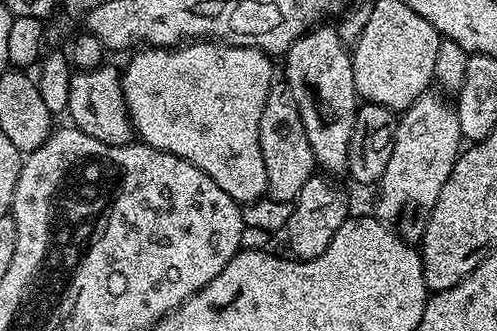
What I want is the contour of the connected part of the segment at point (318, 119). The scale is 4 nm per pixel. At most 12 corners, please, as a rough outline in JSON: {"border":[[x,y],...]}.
{"border":[[334,27],[295,39],[281,76],[316,165],[339,178],[361,101]]}

